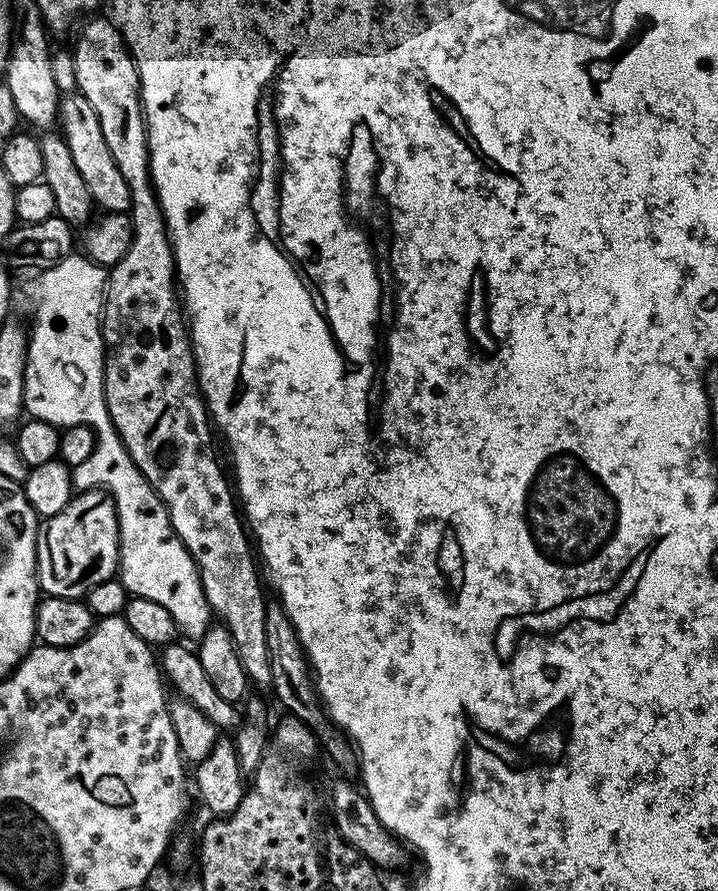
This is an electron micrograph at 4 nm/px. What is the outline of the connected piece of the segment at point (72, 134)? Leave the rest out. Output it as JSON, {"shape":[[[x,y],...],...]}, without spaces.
{"shape":[[[79,94],[65,95],[60,102],[58,128],[66,146],[70,148],[74,166],[78,166],[78,174],[82,174],[82,182],[86,182],[86,190],[90,190],[95,207],[104,212],[127,212],[130,189],[127,188],[122,173],[118,171],[118,166],[114,166],[110,150],[106,150],[106,138],[102,138],[102,126],[98,126],[98,118],[94,118],[90,102],[86,102],[86,98]]]}

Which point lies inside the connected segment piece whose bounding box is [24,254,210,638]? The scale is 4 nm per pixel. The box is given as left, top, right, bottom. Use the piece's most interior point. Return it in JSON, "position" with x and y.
{"position":[64,382]}

